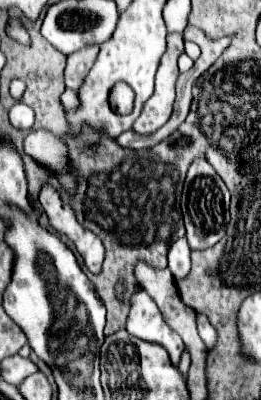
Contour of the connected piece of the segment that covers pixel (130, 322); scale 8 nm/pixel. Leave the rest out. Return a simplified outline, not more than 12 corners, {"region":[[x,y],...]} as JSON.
{"region":[[138,290],[126,330],[156,342],[178,366],[182,338],[164,322],[158,306]]}

